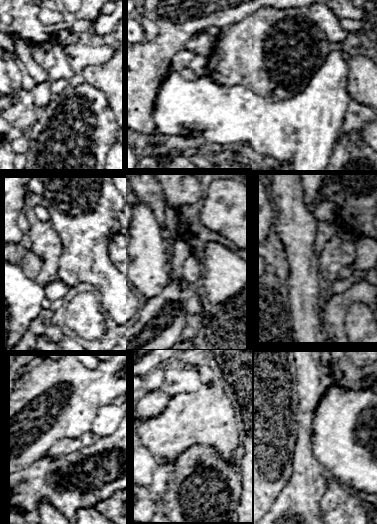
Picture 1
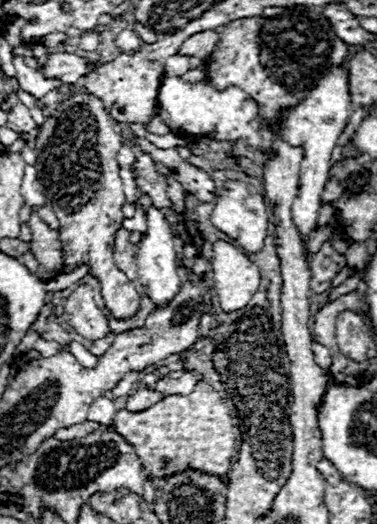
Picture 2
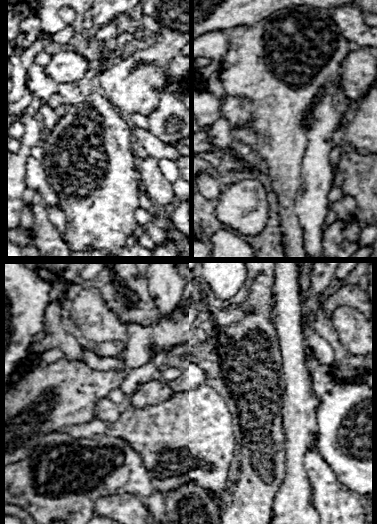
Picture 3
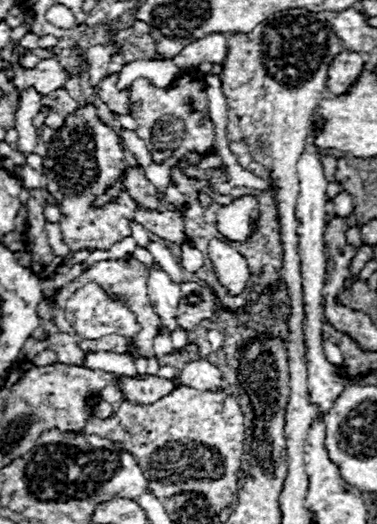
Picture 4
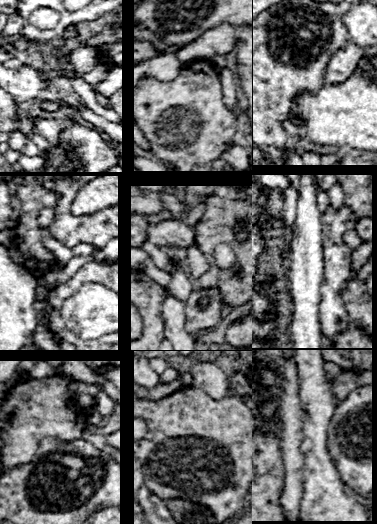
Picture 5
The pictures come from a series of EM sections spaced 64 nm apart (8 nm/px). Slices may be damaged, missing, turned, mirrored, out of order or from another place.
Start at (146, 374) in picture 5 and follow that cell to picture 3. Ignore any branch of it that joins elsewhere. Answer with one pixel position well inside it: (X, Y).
(100, 364)

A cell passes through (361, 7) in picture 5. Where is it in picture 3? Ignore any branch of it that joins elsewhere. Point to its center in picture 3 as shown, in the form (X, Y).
(350, 19)

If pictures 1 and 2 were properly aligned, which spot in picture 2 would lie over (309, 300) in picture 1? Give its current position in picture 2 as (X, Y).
(299, 312)

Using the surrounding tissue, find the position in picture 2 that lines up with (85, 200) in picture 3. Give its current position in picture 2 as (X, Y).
(80, 206)

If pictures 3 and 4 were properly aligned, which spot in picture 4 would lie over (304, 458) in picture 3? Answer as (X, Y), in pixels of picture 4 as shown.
(306, 456)

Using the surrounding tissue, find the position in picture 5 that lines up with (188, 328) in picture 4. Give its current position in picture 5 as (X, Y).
(189, 339)

